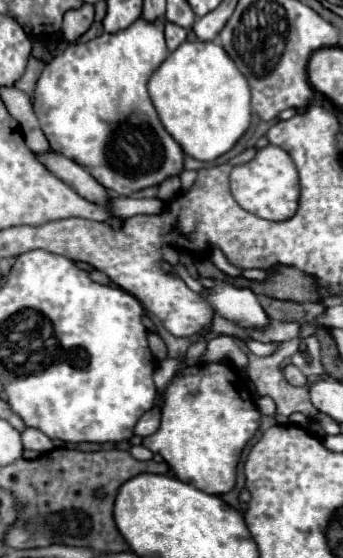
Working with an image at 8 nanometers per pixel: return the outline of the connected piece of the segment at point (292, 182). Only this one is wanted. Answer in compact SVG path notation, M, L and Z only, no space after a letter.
M271 143L259 149L251 163L235 167L231 173L231 193L235 201L249 213L255 213L257 217L269 221L283 221L295 215L299 203L299 189L299 175L293 159L287 151Z

